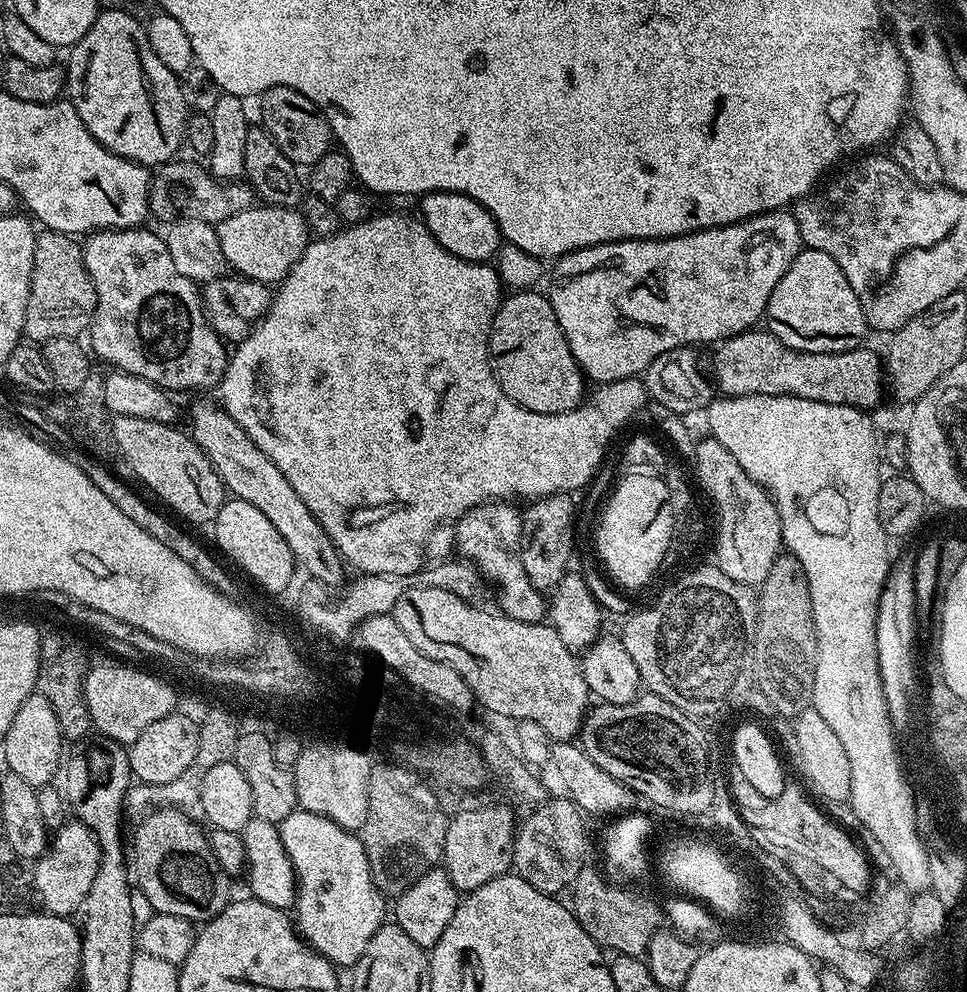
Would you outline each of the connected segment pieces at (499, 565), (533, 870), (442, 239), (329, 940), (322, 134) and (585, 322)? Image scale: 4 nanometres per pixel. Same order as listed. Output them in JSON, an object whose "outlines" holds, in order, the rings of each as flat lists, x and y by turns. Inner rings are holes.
{"outlines":[[[489,502,465,512,455,521,456,552,475,565,481,577,490,585,497,584,496,596,500,599,499,611,518,622,541,623,546,616,546,596,532,584,520,557,522,534,521,509,512,502]],[[557,796,549,799,541,805,530,818,526,818,516,829,516,841,512,851,512,868,515,875,521,876,534,890,542,890,549,895,559,895,560,891,569,889,575,882,581,870,591,863,592,852,596,842,588,836,586,828,586,816,571,799,565,796]],[[429,192,419,201,419,215,424,225,434,234,434,238,450,254,458,254,458,258,488,262,497,255,502,243,500,228,496,220,474,198,463,196,457,192]],[[303,810,290,813,278,827,282,846,296,871,298,891,294,905,294,923,300,935,315,952,321,952,331,964,355,965,362,958,370,938,386,920,386,900,372,881,364,843,360,841,356,832,346,831,342,826,338,826,338,822,330,822,330,818,322,818,318,814,310,814]],[[270,86,266,91,261,92,258,97,260,103,260,116,262,127,268,136,278,144,278,149,282,150,282,154,297,166,311,166,318,162,318,158,322,158,333,147,334,137,332,127,328,125,328,117,314,102,310,102,310,98,306,98,306,94,298,94,298,90,290,90,290,86]],[[791,211,764,212,761,216,751,216,748,220,739,220,726,226,707,228,701,232,687,232,685,236,668,236,665,240,616,240,612,244,599,244,589,248,579,248,576,252,567,252,555,261,556,269,552,272,552,285,546,289,546,297,553,306,558,318,558,326,562,326,562,334,589,381,597,385,609,384,622,378,639,377,648,367,655,364,661,357,674,348,697,346,696,344,715,345,721,340,728,340,740,332,747,332,753,326,761,323,762,317,768,311,770,294,774,294,774,286,790,270,790,262,798,258,802,250,800,243,800,227]]]}

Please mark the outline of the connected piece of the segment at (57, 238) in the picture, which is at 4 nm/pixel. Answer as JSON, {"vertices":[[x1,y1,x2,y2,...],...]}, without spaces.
{"vertices":[[47,230,41,231,36,238,36,245,34,246,34,266,32,267,32,277,30,278,30,298,26,302,26,318,24,319,24,336,32,342,43,342,50,338,66,338,67,336,76,338,81,334,79,332,87,333,92,323,92,315,96,309,96,291,94,290,94,282,90,278,90,274,84,265,84,253,81,245,75,239,61,232,49,232]]}

